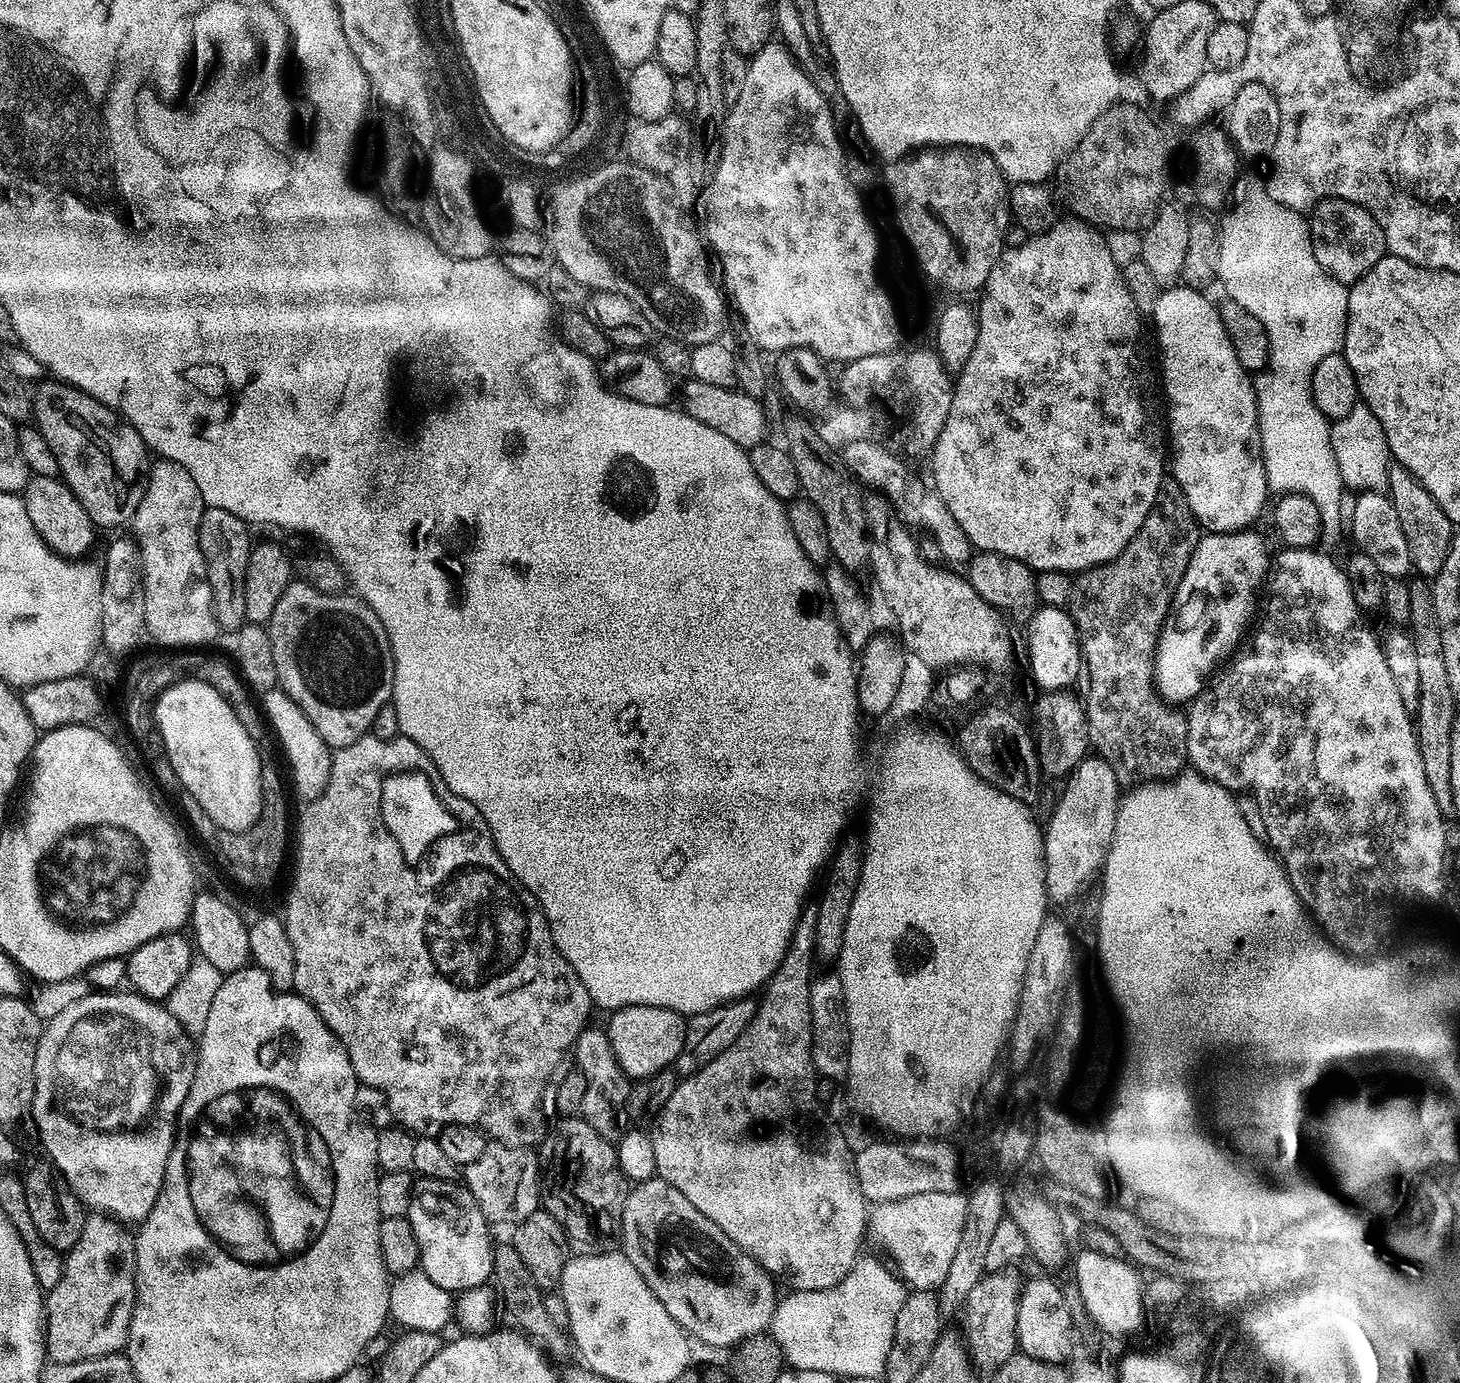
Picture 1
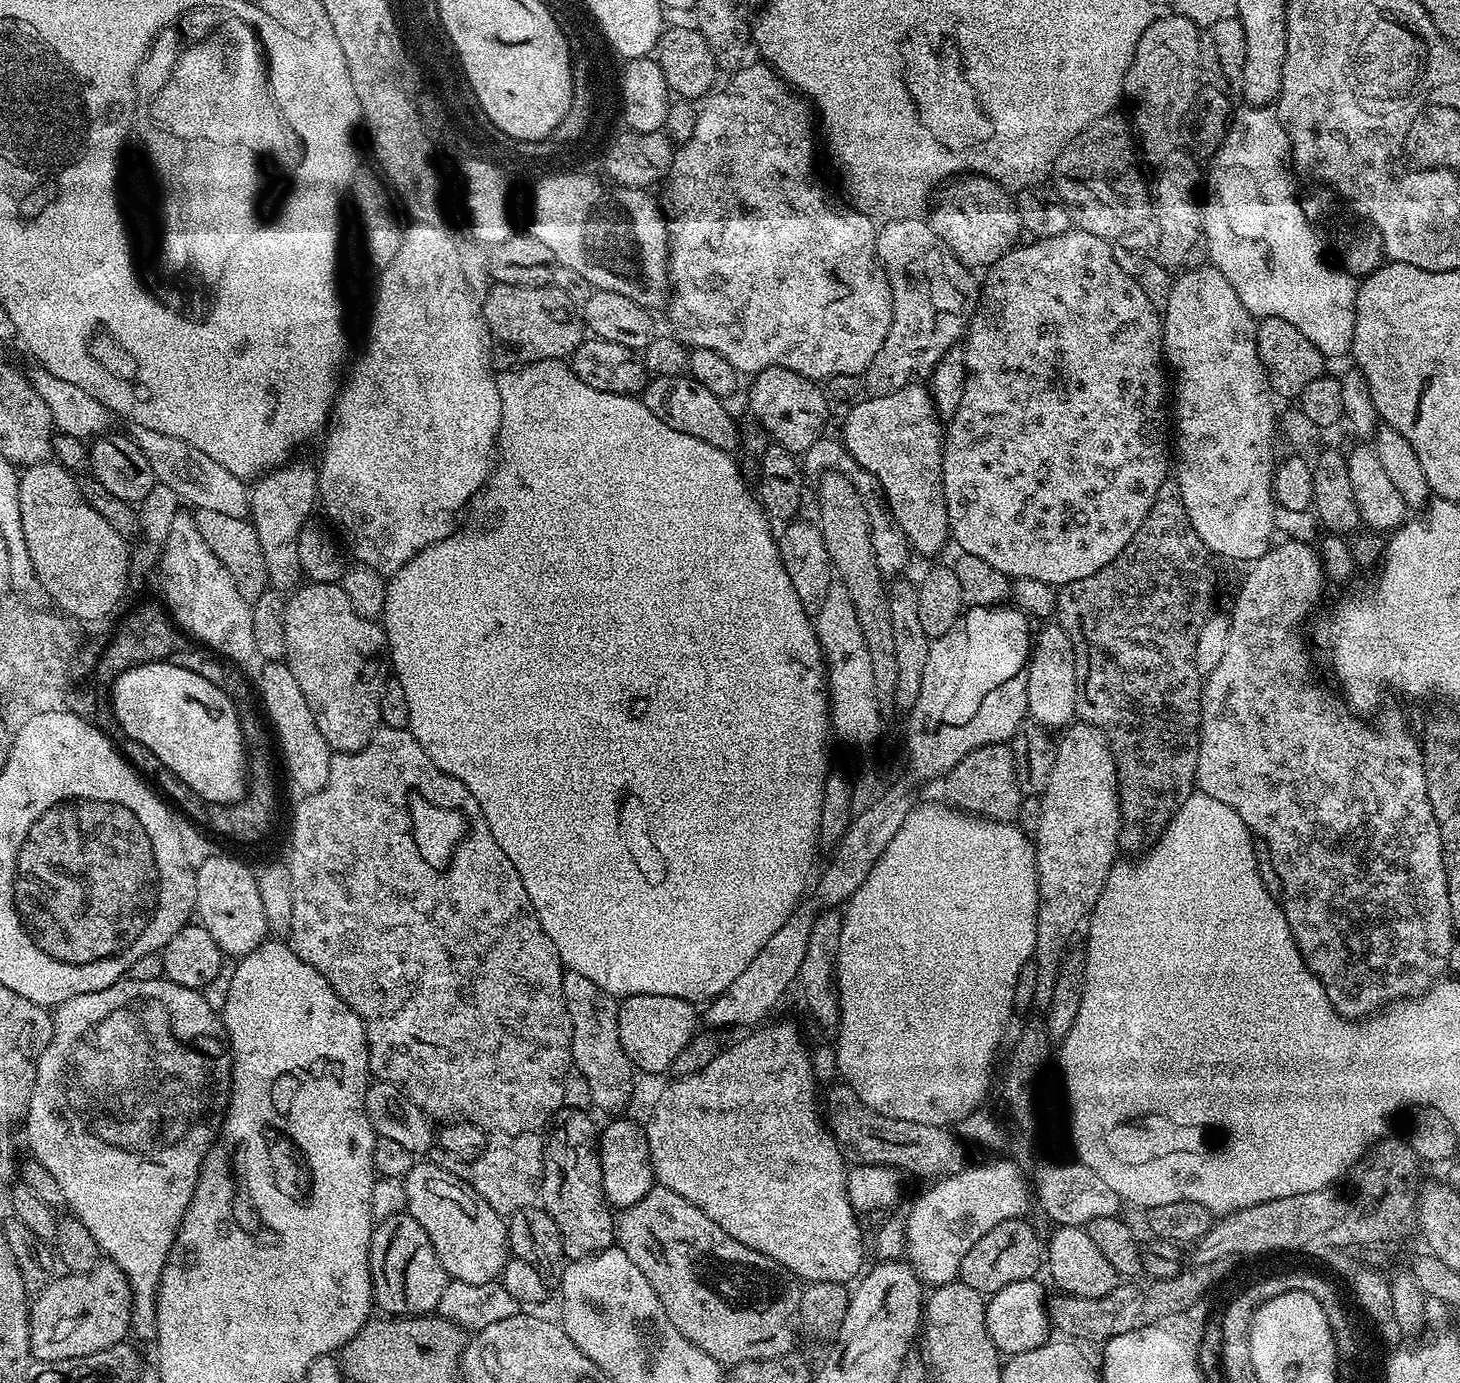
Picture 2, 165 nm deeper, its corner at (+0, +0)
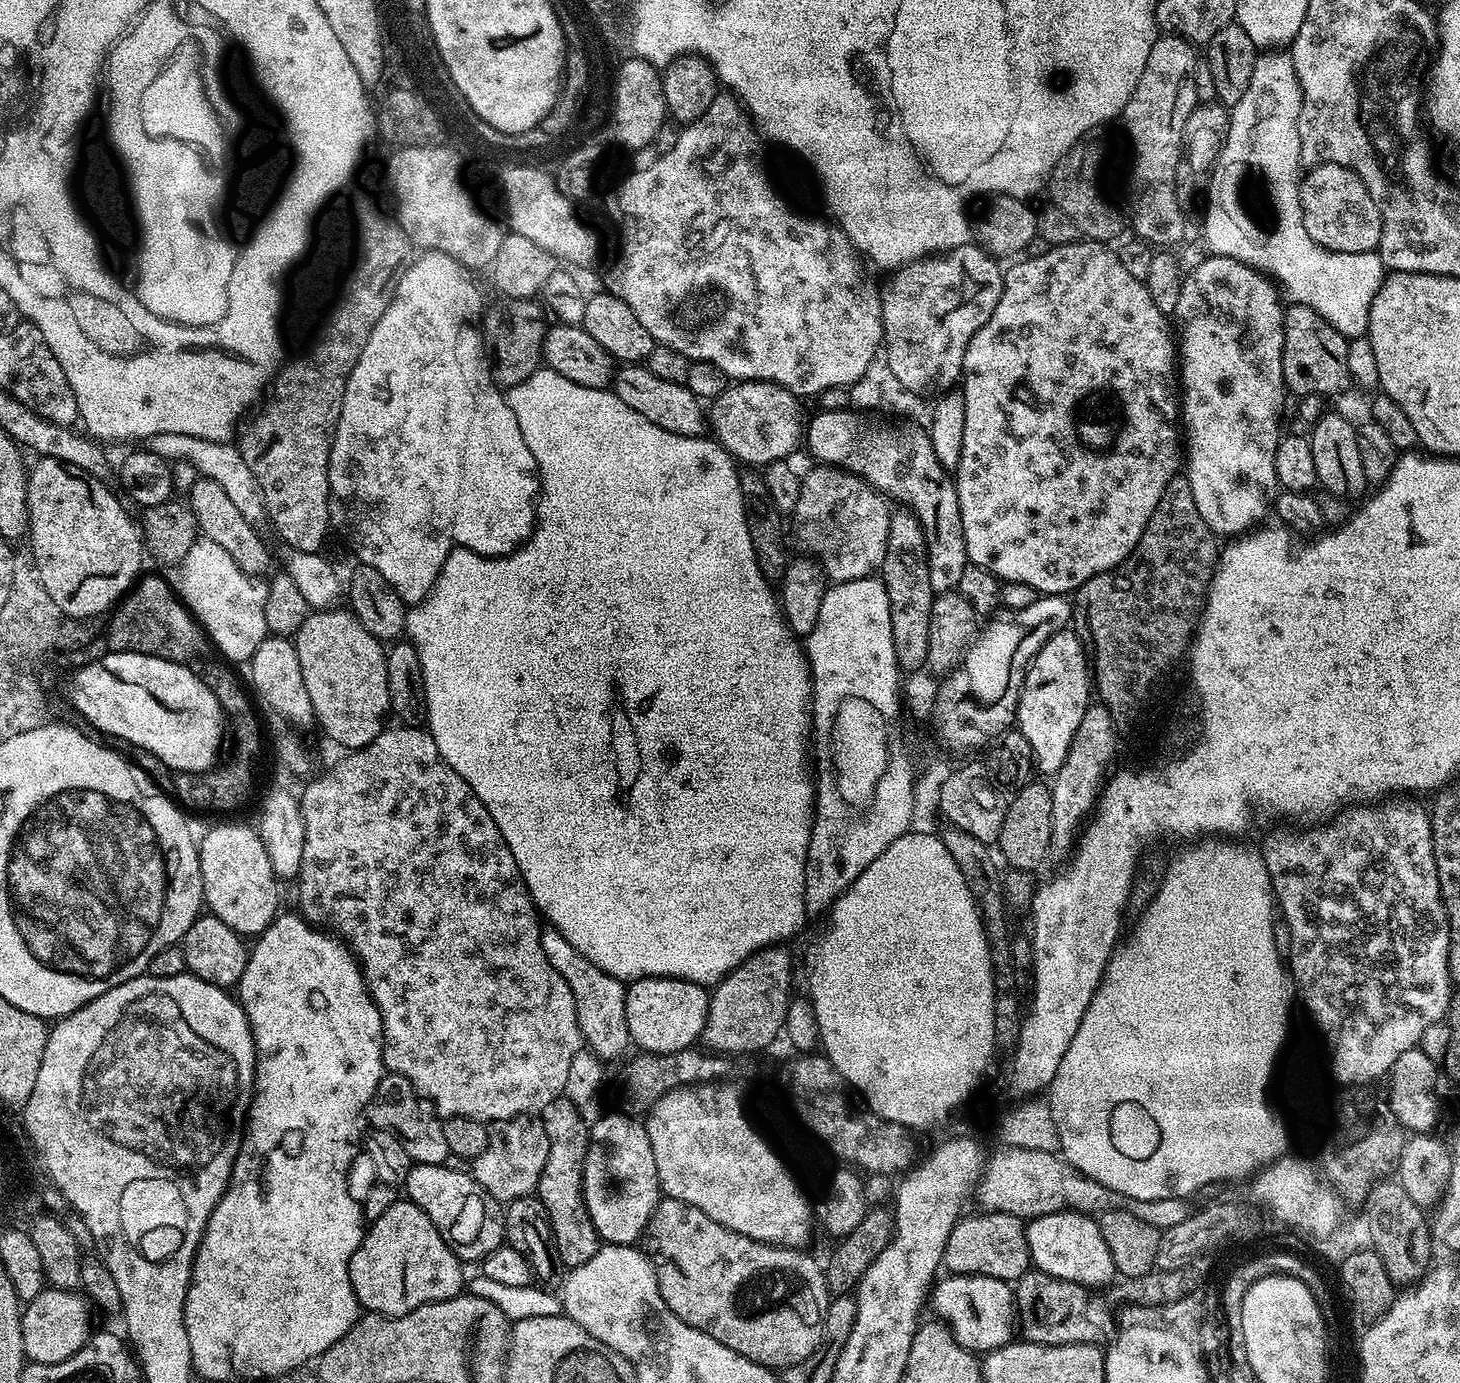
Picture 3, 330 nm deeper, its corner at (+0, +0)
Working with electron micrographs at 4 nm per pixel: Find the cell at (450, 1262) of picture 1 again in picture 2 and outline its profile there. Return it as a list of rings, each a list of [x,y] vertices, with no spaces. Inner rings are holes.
[[[431,1162],[413,1163],[411,1170],[403,1176],[404,1189],[406,1190],[406,1209],[408,1215],[426,1230],[426,1238],[434,1246],[442,1266],[447,1270],[453,1280],[470,1282],[471,1284],[491,1284],[503,1273],[509,1259],[508,1226],[505,1217],[500,1216],[472,1189],[471,1183],[462,1178],[455,1177],[438,1165]]]

